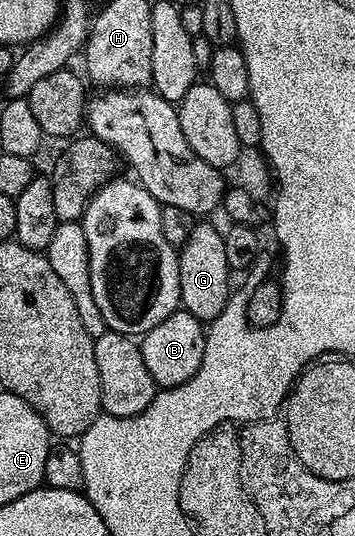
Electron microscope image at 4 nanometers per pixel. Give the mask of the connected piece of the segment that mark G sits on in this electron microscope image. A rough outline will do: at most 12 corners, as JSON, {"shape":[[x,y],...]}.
{"shape":[[196,221],[178,251],[179,301],[204,324],[228,309],[224,231]]}

